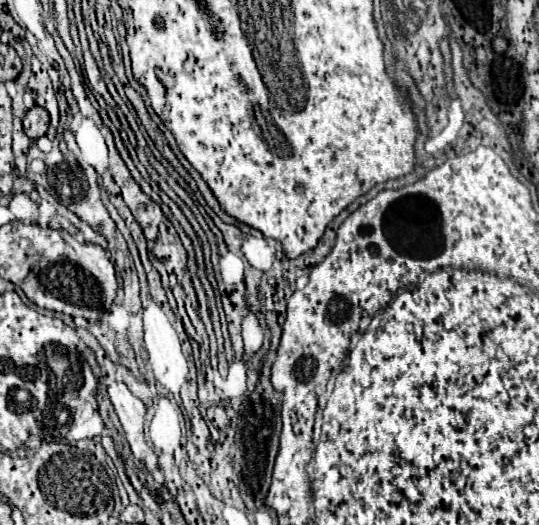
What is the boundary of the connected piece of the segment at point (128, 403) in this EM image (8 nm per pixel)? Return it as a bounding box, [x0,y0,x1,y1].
[108,383,158,471]

